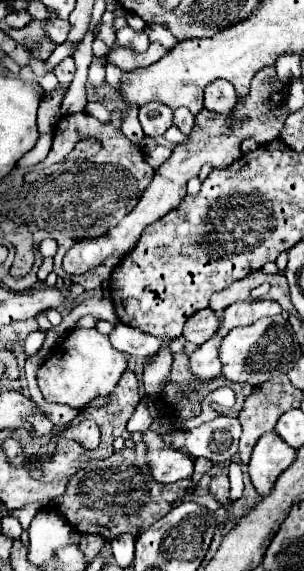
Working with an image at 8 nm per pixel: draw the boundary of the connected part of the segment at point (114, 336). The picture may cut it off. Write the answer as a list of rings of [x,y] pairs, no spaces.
[[[116,323],[114,331],[110,333],[110,343],[126,355],[134,355],[134,357],[148,357],[154,355],[156,349],[160,349],[160,345],[164,343],[162,339],[156,339],[152,335],[146,335],[138,329],[132,329],[130,325],[124,323]]]

